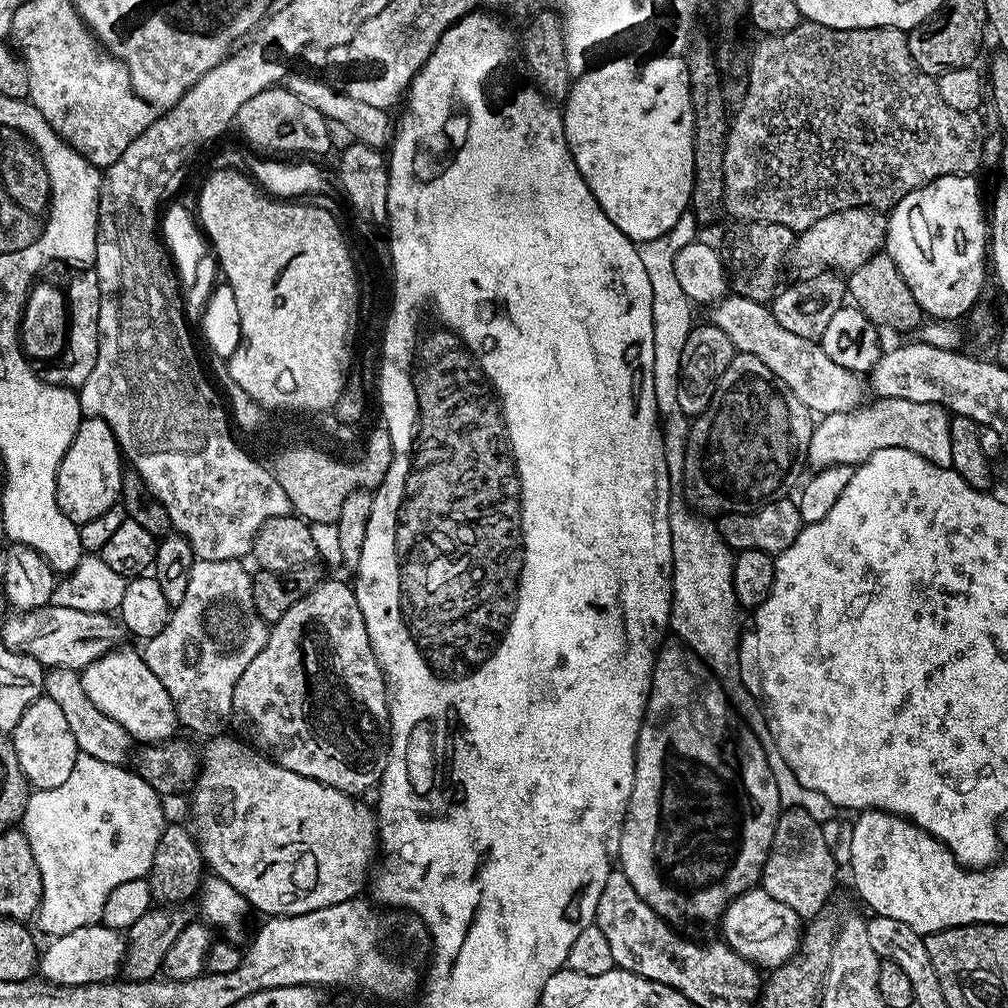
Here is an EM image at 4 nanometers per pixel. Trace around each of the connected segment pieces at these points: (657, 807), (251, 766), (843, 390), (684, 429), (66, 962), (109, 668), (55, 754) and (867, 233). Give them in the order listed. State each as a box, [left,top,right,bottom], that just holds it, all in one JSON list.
[[618,642,782,922],[190,734,378,917],[709,294,866,415],[639,210,698,486],[38,922,126,986],[80,646,178,745],[10,694,81,789],[790,208,888,274]]

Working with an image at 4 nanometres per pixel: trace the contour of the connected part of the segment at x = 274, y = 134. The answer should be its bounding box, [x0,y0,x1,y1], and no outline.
[235,86,332,152]

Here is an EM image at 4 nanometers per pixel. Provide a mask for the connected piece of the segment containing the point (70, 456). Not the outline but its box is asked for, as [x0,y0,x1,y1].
[56,416,125,526]

